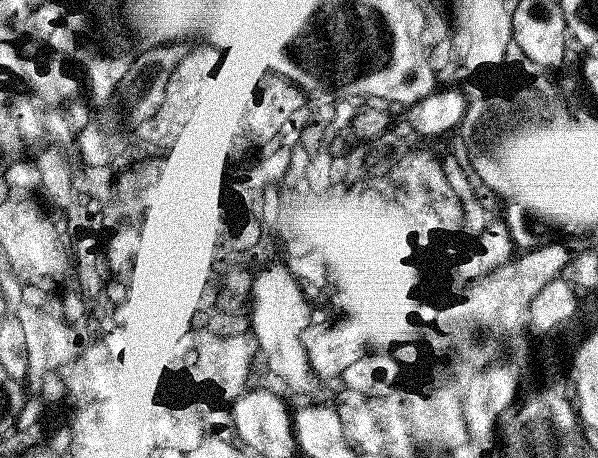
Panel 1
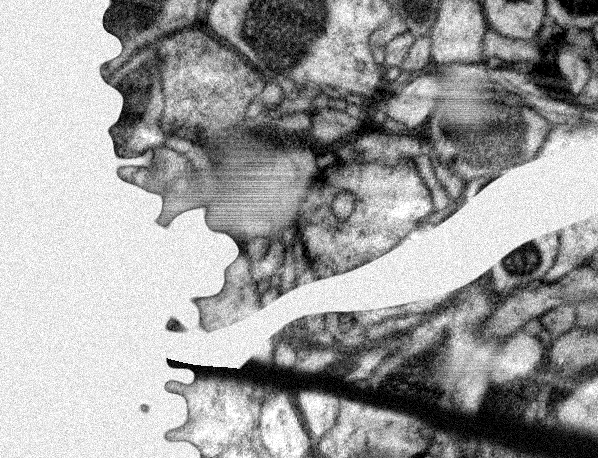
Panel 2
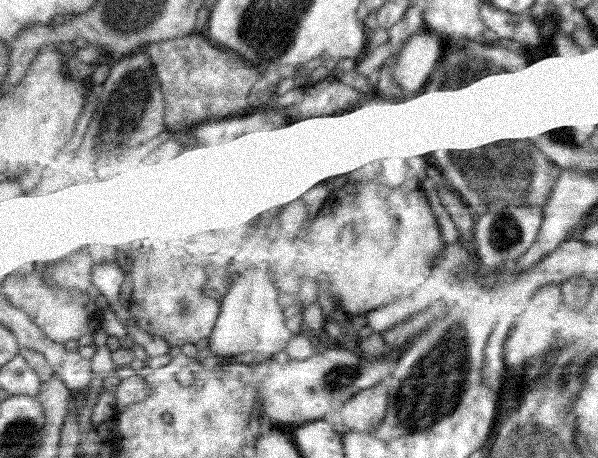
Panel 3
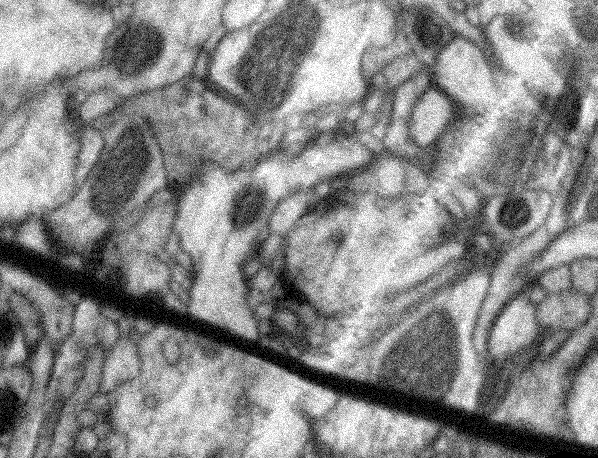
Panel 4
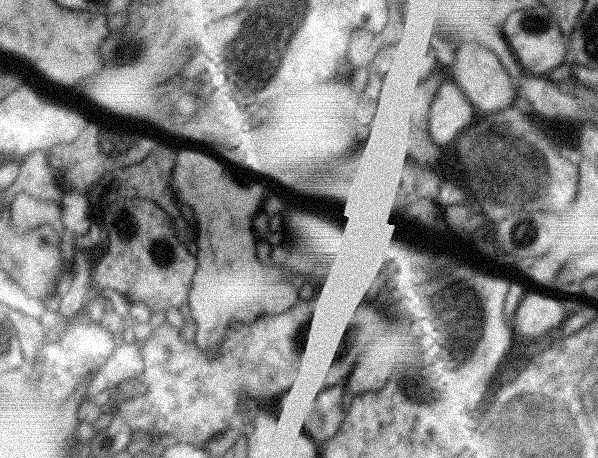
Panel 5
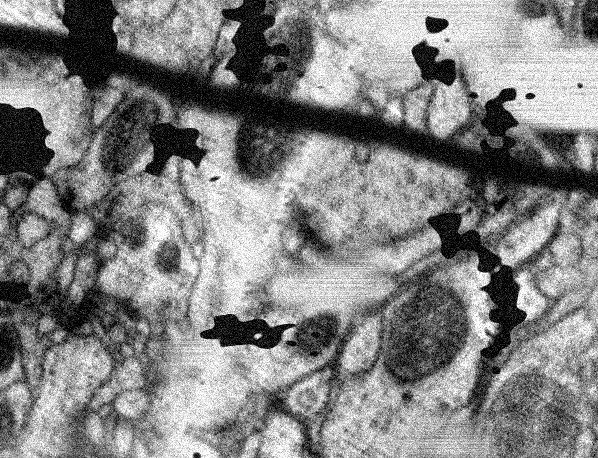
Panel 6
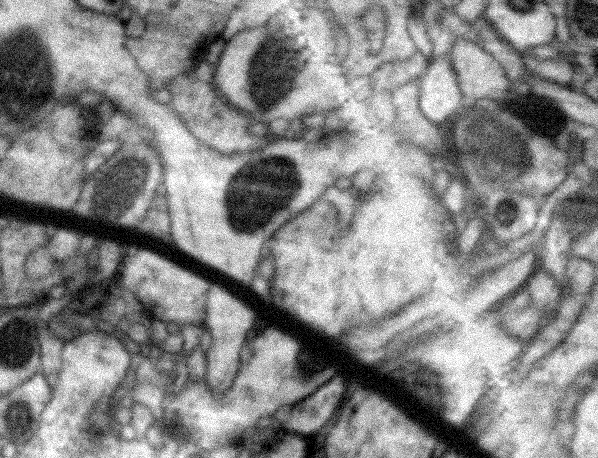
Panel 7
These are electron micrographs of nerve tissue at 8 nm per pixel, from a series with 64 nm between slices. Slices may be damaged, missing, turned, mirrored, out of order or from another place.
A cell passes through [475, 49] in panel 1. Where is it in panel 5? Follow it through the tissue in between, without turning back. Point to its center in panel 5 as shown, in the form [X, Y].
[477, 72]

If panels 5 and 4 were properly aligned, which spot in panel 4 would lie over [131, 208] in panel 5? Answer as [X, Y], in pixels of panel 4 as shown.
[125, 264]

